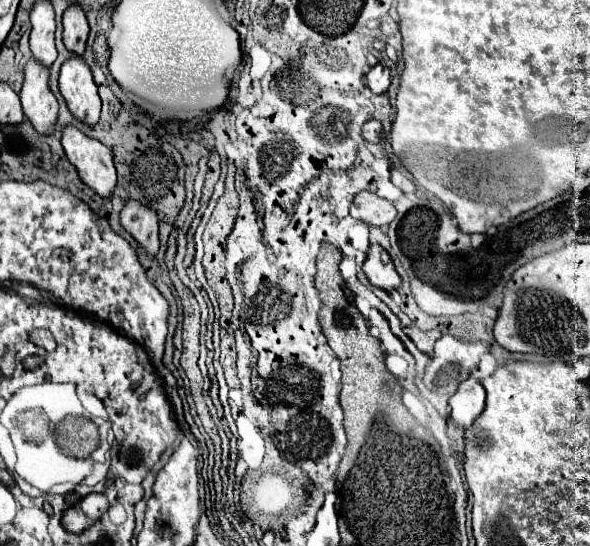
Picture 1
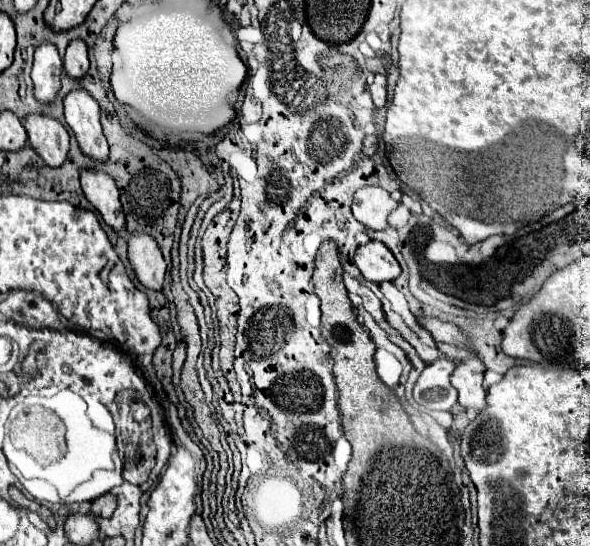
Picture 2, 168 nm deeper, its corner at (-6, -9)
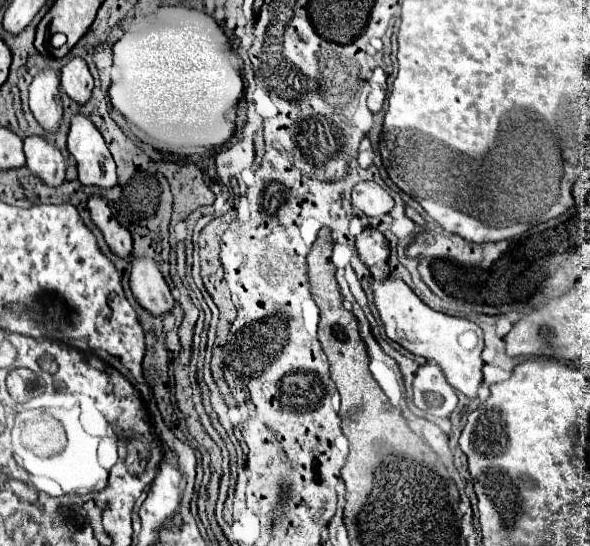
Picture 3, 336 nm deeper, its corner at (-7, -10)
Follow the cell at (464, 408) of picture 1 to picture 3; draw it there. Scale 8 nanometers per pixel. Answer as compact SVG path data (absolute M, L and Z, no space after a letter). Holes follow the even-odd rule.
M389 276L387 280L375 282L373 280L373 292L375 292L375 304L381 314L385 332L391 340L399 342L403 348L407 348L415 356L425 356L435 360L443 372L447 382L465 394L467 398L475 398L477 390L481 386L481 352L483 352L483 332L475 322L469 322L465 318L447 316L443 312L431 310L427 304L419 300L419 296L399 278Z

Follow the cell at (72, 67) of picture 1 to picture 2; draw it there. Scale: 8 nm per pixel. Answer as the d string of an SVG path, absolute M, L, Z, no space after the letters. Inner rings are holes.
M84 89L70 91L64 99L64 115L66 115L66 123L76 135L80 151L90 159L106 161L108 143L100 125L98 103Z

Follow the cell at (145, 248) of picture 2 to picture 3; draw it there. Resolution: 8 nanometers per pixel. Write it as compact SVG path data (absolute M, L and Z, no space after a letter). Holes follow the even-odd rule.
M131 258L131 290L139 304L151 314L167 314L173 310L171 290L159 270L157 262L151 258Z

